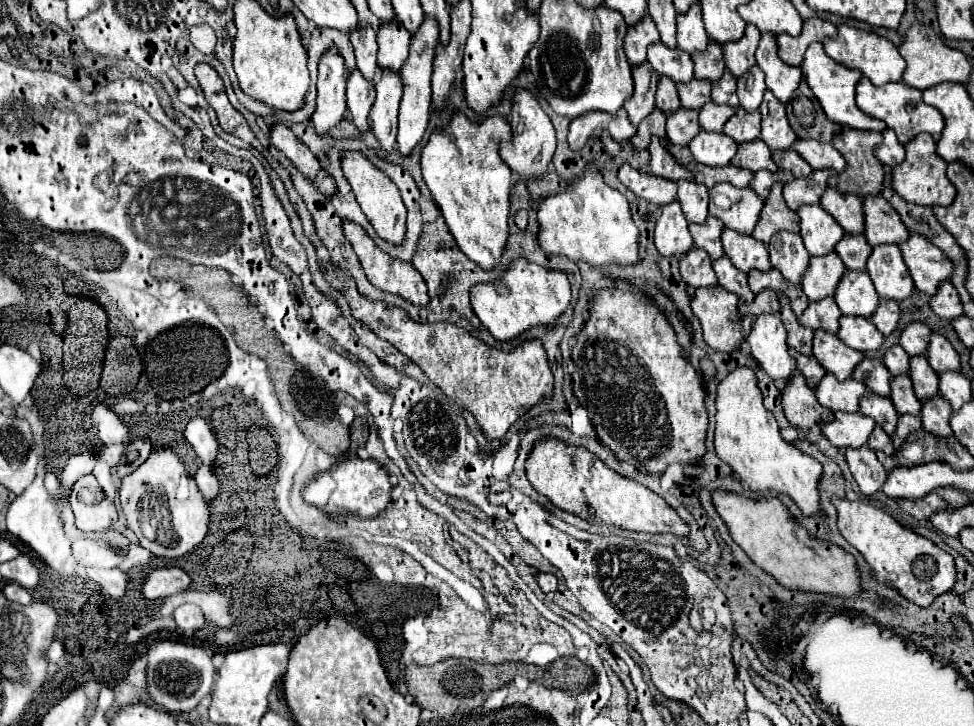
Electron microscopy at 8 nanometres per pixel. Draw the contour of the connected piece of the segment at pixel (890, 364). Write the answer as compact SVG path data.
M893 345L885 353L885 367L891 371L891 375L907 375L909 373L909 353L901 345Z

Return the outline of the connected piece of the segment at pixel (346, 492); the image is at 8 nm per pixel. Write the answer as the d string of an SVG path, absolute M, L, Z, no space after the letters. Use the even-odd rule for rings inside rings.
M349 457L345 461L339 461L337 467L333 465L329 469L331 477L337 481L337 487L329 499L329 503L325 505L325 513L335 517L335 511L345 511L351 513L355 517L367 519L367 517L375 517L381 509L385 509L385 505L391 499L391 483L389 483L389 475L387 471L377 465L377 461L373 459L359 459L359 457ZM371 493L371 495L367 495ZM377 493L377 495L373 495Z

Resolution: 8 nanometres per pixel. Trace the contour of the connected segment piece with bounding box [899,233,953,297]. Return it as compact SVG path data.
M911 233L911 239L901 243L899 249L919 291L933 297L939 285L951 279L953 261L945 257L945 253L929 243L923 235Z

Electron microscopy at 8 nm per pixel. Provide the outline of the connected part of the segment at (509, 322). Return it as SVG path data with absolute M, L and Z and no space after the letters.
M515 261L501 281L473 287L471 307L483 327L501 343L517 339L531 327L555 323L557 317L569 307L571 289L565 273L549 271L529 261Z

